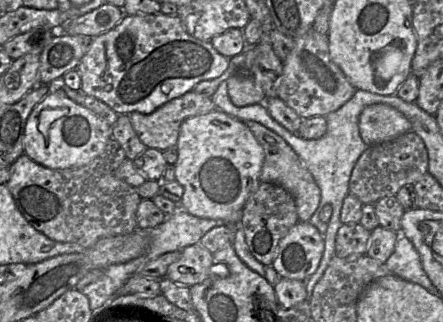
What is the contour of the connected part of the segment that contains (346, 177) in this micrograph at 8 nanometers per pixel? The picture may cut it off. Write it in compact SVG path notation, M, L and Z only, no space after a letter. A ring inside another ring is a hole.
M228 74L225 76L225 79L222 80L217 91L211 97L217 109L242 121L258 122L280 135L303 161L321 190L320 204L318 206L318 209L309 220L309 223L315 226L319 230L321 235L325 238L325 250L318 269L305 282L307 290L306 300L310 300L315 285L322 278L330 264L330 261L335 256L336 236L339 228L343 225L341 222L341 211L344 199L350 193L349 182L351 174L359 157L368 147L362 140L359 132L360 114L364 110L364 108L373 104L386 104L393 107L394 109L396 109L396 107L394 106L397 106L397 104L393 104L389 101L384 101L383 95L374 94L365 90L356 90L356 92L348 102L346 102L338 110L325 116L327 121L327 131L325 135L319 139L308 140L300 137L297 133L291 133L276 120L274 120L267 111L264 103L247 105L244 107L238 107L234 105L228 95L227 78ZM327 204L331 205L333 208L332 217L328 224L320 220L320 213L323 207Z

